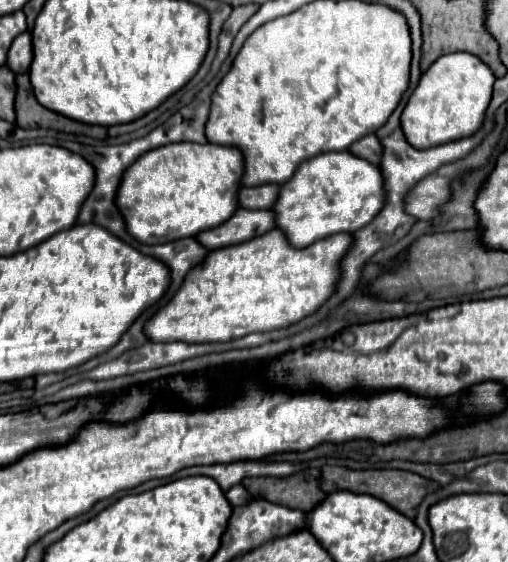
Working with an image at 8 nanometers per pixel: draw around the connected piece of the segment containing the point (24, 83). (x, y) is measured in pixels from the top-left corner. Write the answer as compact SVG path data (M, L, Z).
M18 74L16 86L18 86L18 92L16 92L16 124L20 128L52 128L52 130L62 130L62 132L84 132L84 134L98 132L94 126L80 124L76 120L70 120L66 116L60 116L58 112L44 108L34 98L28 74Z

